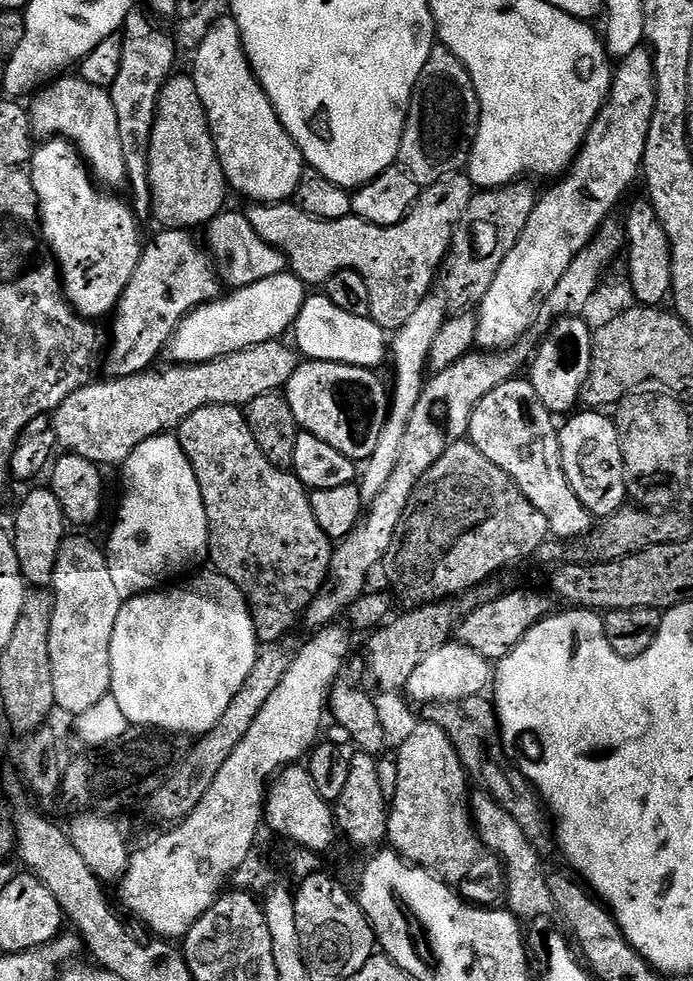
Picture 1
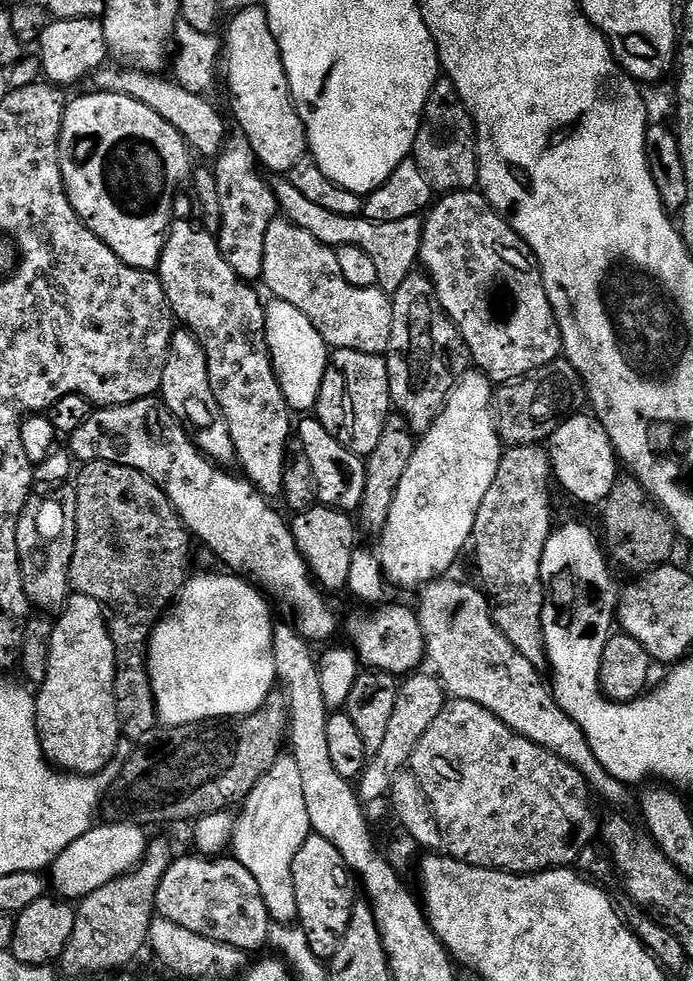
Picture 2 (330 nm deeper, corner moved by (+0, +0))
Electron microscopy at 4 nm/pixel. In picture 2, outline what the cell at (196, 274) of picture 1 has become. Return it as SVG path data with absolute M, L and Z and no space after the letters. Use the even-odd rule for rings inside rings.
M233 131L224 141L224 149L214 160L214 171L218 182L218 198L222 209L222 219L218 233L222 254L226 258L226 262L230 262L230 270L234 270L234 274L238 274L240 279L249 282L259 281L264 275L262 262L266 262L266 230L270 230L270 222L277 219L278 205L276 195L272 193L271 183L260 177L261 169L258 167L256 155L243 132Z

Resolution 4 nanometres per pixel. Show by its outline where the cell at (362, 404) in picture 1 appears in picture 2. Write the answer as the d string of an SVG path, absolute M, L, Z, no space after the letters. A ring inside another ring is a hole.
M345 348L331 353L328 369L322 378L322 390L314 409L314 416L322 422L322 426L326 426L326 430L330 430L330 434L334 434L334 438L338 438L338 442L342 442L342 446L349 448L355 456L368 457L374 446L378 446L378 438L382 438L382 430L392 411L388 361L383 355Z

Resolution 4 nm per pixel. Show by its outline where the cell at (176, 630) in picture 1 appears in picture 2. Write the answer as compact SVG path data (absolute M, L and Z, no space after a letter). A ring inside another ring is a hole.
M193 575L148 641L148 669L156 699L156 715L159 723L168 728L249 716L267 704L277 683L274 619L264 601L265 593L239 575L223 575Z

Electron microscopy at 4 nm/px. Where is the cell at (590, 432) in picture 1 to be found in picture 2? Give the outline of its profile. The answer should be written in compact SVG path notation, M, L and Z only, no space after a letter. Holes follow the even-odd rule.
M577 414L571 416L546 442L548 457L552 463L552 475L557 485L564 487L568 496L573 496L580 504L603 505L604 500L614 490L618 479L618 457L610 442L610 434L595 415Z

